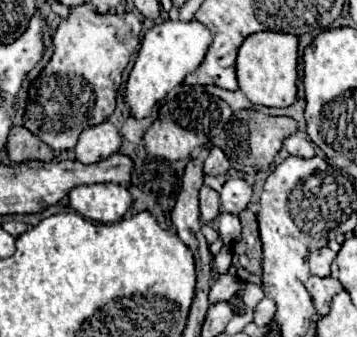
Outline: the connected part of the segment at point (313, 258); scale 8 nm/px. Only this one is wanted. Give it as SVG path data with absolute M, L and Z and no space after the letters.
M327 246L321 248L321 250L315 250L311 252L309 256L309 266L311 266L311 272L315 276L325 278L331 274L331 264L335 258L335 252L331 252Z

